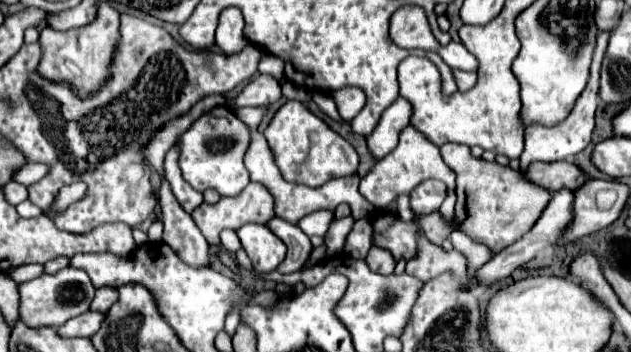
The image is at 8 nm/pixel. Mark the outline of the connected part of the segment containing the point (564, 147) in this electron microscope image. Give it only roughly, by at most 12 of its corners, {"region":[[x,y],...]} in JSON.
{"region":[[600,31],[590,83],[554,127],[526,127],[520,169],[570,159],[590,143],[600,65],[610,31]]}

